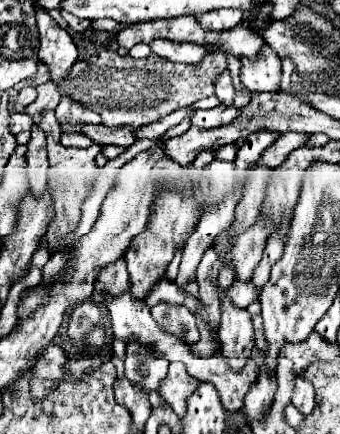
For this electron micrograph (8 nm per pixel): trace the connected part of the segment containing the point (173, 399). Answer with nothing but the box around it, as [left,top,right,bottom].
[159,362,199,418]

